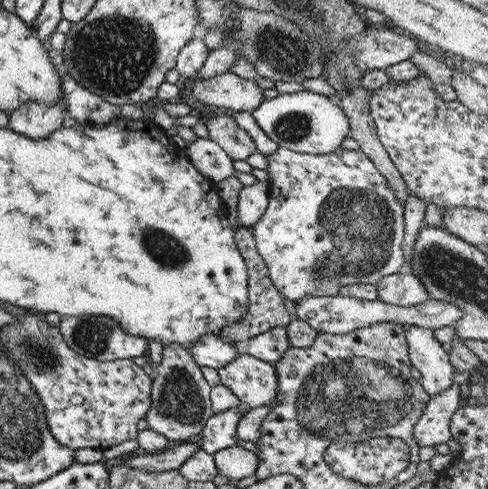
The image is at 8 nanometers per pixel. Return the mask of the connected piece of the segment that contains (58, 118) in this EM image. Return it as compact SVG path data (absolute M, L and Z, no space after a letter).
M65 97L56 103L30 100L10 112L7 126L27 138L44 139L62 127L66 107Z

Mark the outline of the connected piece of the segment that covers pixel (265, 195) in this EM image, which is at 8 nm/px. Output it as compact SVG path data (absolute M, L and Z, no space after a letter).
M259 181L250 187L241 186L236 221L242 227L252 228L262 218L269 206L269 184Z

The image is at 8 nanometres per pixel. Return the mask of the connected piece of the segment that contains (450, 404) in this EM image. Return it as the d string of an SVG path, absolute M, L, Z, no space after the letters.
M452 384L446 392L432 396L413 427L414 438L420 446L434 446L450 440L452 416L460 408L460 386Z

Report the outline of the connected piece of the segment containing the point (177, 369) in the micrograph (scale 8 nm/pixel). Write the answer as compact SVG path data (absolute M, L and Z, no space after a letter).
M170 343L163 348L162 361L154 366L150 409L146 413L147 429L178 443L202 433L213 415L210 402L211 387L202 376L200 366L194 363L190 347Z

